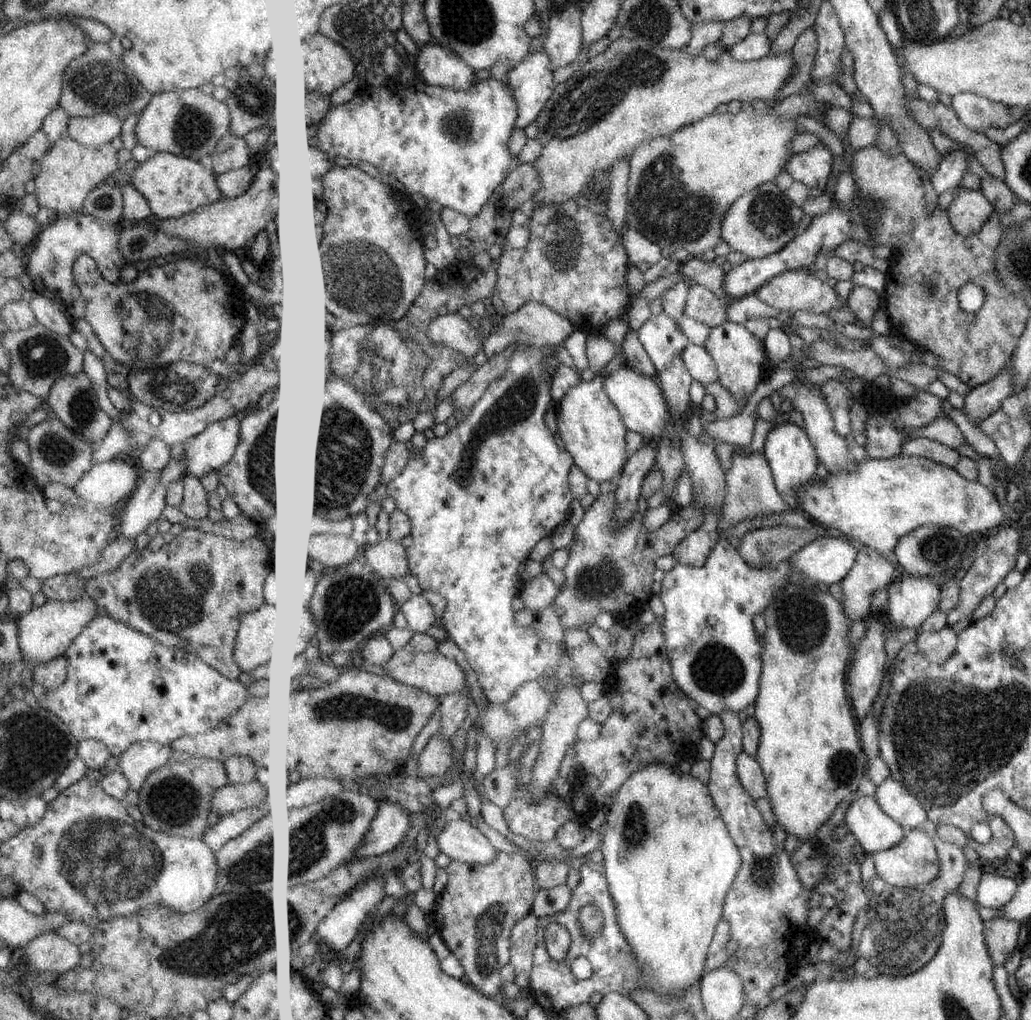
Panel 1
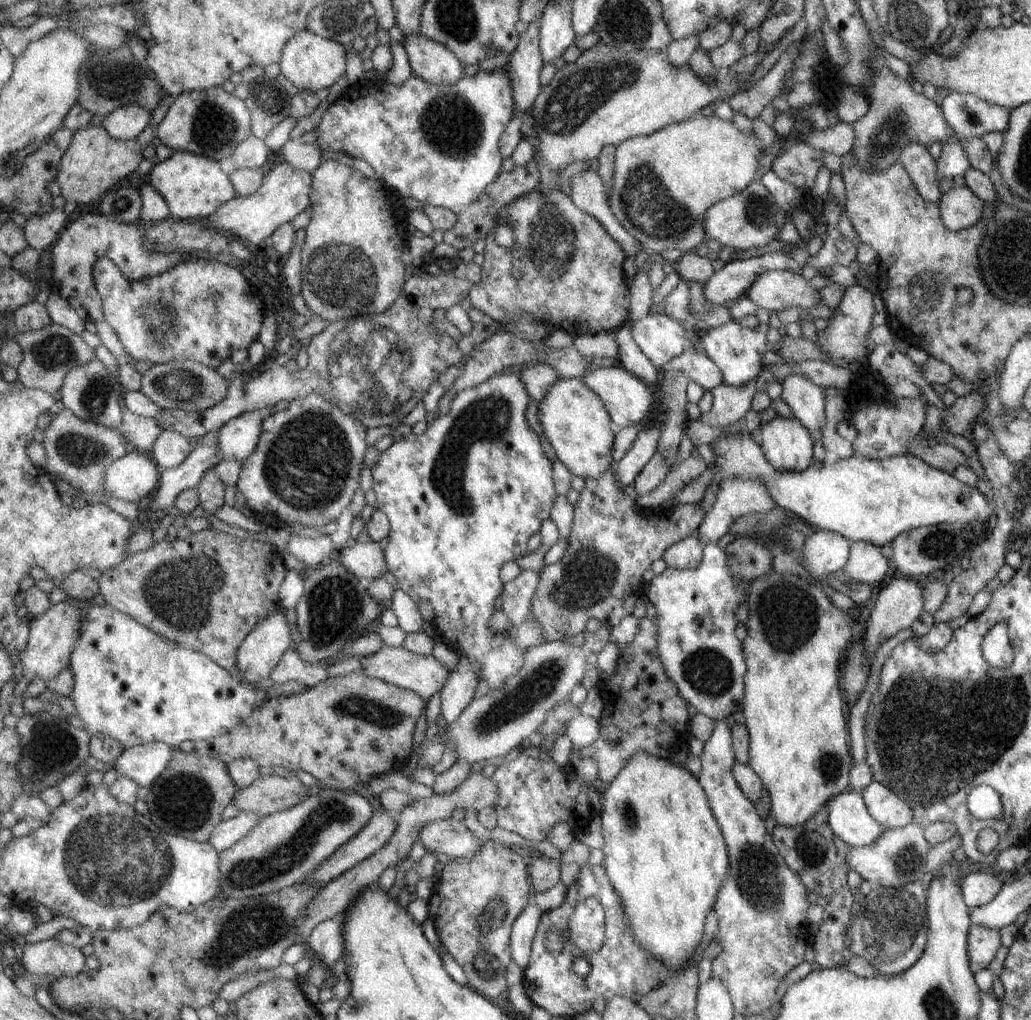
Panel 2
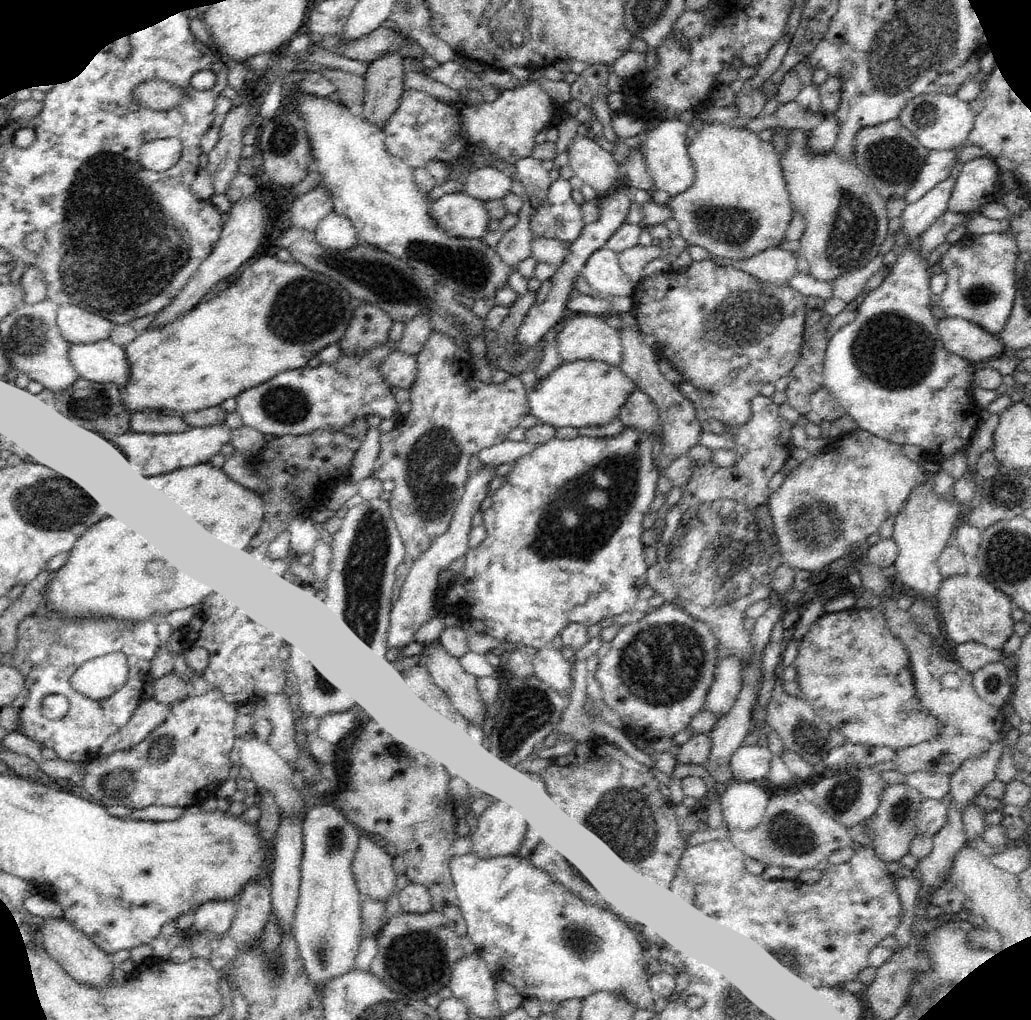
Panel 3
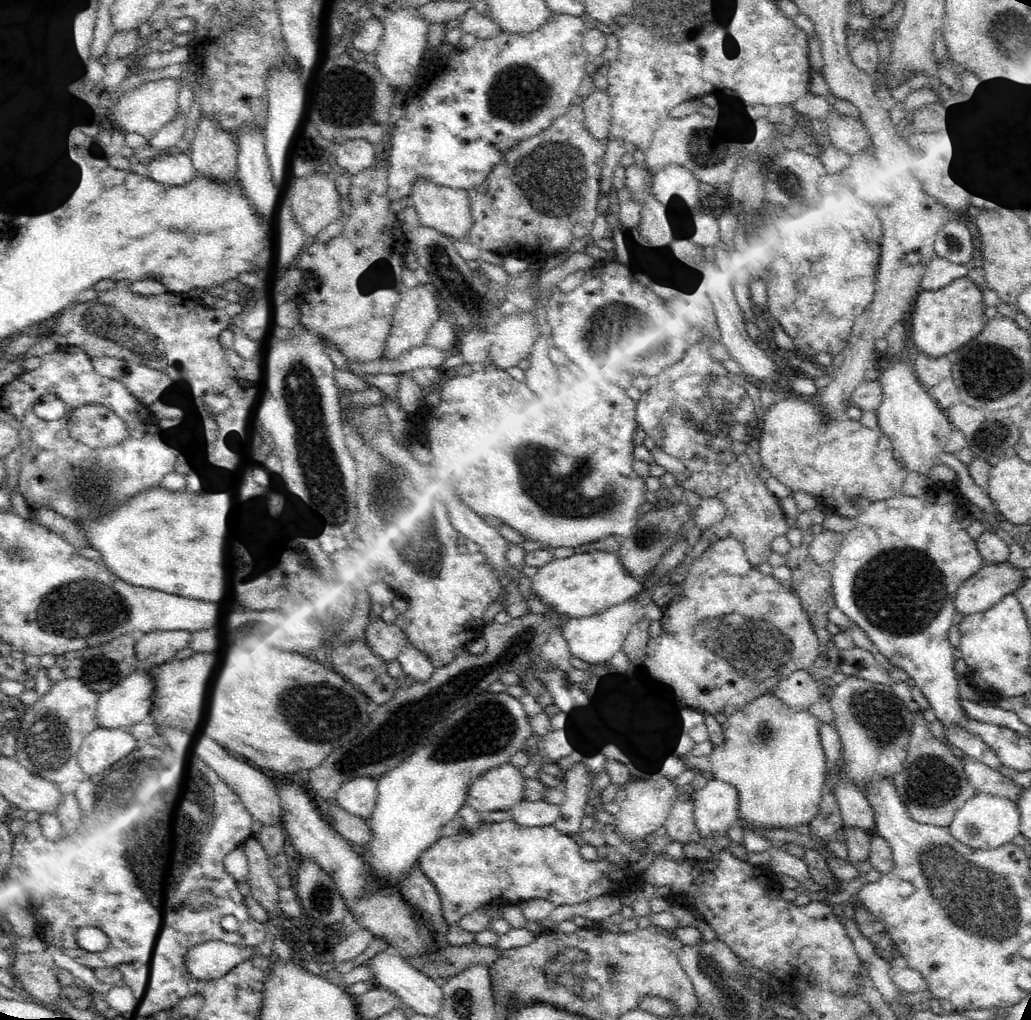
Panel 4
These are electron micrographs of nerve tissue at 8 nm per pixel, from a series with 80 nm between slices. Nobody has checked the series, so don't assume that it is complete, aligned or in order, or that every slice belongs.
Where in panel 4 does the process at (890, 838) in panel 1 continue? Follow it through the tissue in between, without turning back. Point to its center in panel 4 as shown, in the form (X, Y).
(129, 702)

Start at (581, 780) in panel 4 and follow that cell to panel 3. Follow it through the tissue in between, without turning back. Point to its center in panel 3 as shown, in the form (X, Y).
(531, 172)

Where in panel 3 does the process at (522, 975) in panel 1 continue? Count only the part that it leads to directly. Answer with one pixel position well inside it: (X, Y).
(150, 713)

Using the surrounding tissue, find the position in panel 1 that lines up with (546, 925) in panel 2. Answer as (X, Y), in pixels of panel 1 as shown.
(549, 925)

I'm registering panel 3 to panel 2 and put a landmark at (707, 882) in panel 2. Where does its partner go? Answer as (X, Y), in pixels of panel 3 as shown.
(83, 549)

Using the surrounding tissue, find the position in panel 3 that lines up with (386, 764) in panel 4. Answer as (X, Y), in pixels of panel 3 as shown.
(368, 249)

